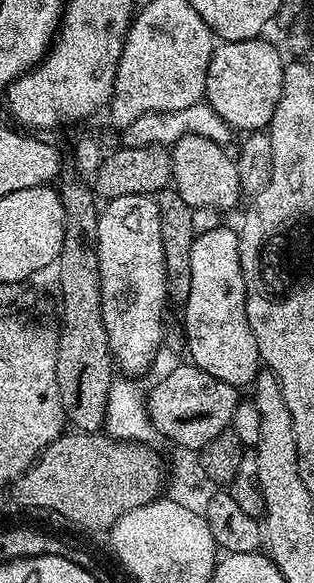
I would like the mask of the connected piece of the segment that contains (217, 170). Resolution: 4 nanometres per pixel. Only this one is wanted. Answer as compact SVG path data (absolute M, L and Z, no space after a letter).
M186 135L172 143L171 183L182 200L196 209L210 209L226 213L241 200L239 177L235 159L227 156L228 148L221 143L209 141L209 137Z

